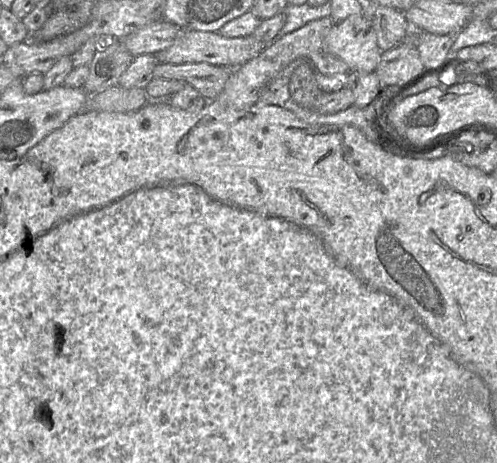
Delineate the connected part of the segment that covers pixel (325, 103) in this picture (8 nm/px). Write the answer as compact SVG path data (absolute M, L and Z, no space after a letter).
M302 61L289 80L291 99L310 111L332 114L354 104L354 94L349 88L339 91L323 91L318 86L309 62Z

